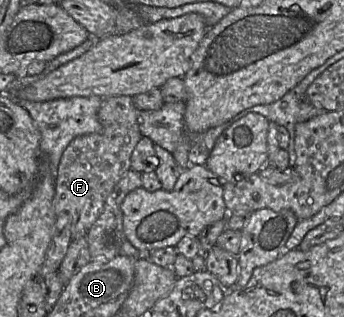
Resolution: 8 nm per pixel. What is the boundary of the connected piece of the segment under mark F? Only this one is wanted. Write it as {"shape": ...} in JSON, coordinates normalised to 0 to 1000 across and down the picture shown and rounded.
{"shape":[[[378,303],[302,306],[285,350],[297,413],[215,435],[183,479],[166,536],[154,653],[166,681],[183,669],[206,681],[209,757],[253,744],[299,669],[311,621],[381,533],[384,479],[413,435],[398,385],[404,360],[407,347]]]}

